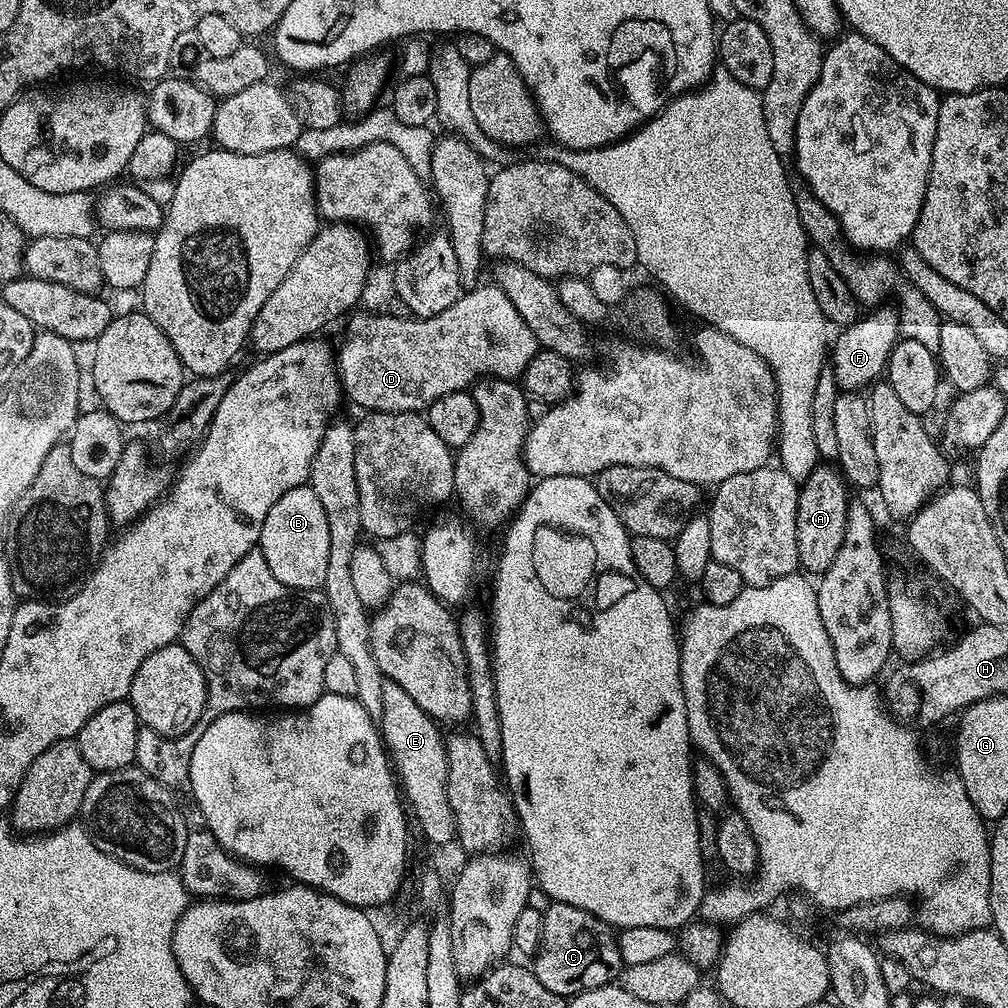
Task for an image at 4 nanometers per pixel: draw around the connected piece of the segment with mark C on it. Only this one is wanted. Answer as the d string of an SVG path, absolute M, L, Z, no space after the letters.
M555 902L547 906L549 908L543 909L542 942L534 957L538 982L542 982L546 990L565 998L611 985L622 971L613 929L578 906Z

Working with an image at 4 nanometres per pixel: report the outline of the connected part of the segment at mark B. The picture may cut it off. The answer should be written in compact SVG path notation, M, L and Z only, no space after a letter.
M295 488L274 506L262 522L262 534L258 550L270 566L270 574L291 588L323 589L326 578L326 562L330 558L330 534L324 527L322 502L307 488Z

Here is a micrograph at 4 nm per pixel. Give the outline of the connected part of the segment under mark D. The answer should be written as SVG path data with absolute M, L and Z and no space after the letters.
M479 286L472 292L464 292L454 302L454 306L450 306L446 310L442 310L442 314L434 314L423 318L409 318L407 315L402 317L381 316L369 314L370 316L353 315L352 321L348 324L348 333L344 336L340 348L338 344L338 371L340 374L340 384L345 397L348 396L357 404L358 407L364 408L368 412L419 412L423 413L431 404L438 402L438 398L442 398L451 392L462 392L471 389L478 378L485 376L499 376L502 380L516 380L523 377L524 371L528 363L536 357L538 345L534 334L530 330L530 326L526 326L526 322L522 318L522 314L518 314L518 310L514 310L514 302L510 302L510 298L506 298L506 294L495 286Z

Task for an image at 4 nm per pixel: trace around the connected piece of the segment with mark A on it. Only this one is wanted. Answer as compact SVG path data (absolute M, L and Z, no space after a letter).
M821 462L816 465L810 478L799 485L799 490L796 537L800 568L808 574L823 574L830 570L834 558L838 558L838 550L842 550L842 538L846 538L850 485L839 467Z

